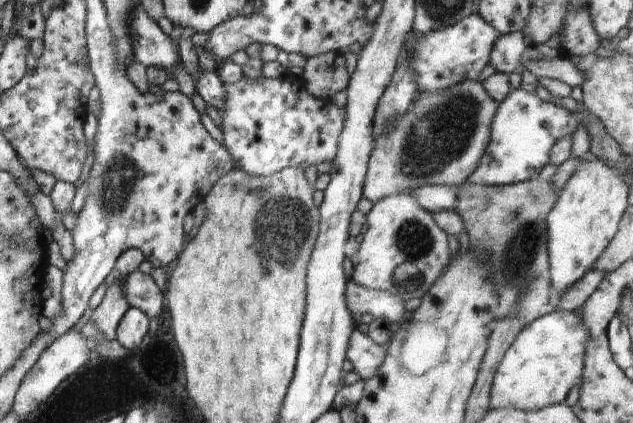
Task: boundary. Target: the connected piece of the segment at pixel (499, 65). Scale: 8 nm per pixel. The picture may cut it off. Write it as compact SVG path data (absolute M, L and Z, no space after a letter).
M522 31L500 35L500 38L494 44L494 48L492 48L489 64L497 72L506 75L522 71L522 59L527 48L523 38Z

